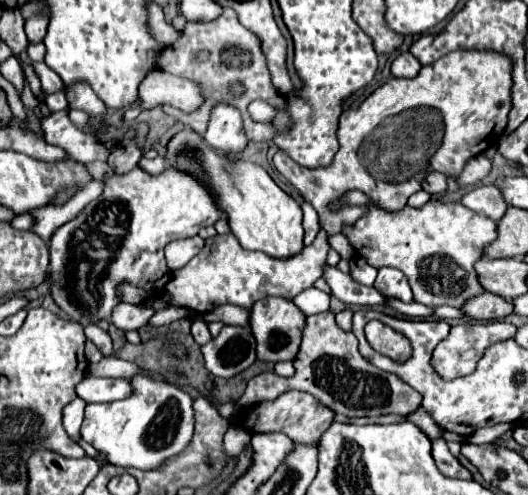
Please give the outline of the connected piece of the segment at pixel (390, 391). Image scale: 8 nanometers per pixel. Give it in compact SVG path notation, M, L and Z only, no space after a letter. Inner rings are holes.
M327 310L323 314L307 316L303 326L303 340L293 360L295 374L291 378L281 378L275 372L263 372L247 382L247 394L239 398L239 406L259 404L263 400L273 400L287 390L303 390L313 394L321 404L337 414L345 416L381 416L381 414L411 414L421 406L421 396L411 386L401 384L401 380L385 370L375 368L357 350L357 340L351 332L337 326L335 312Z

